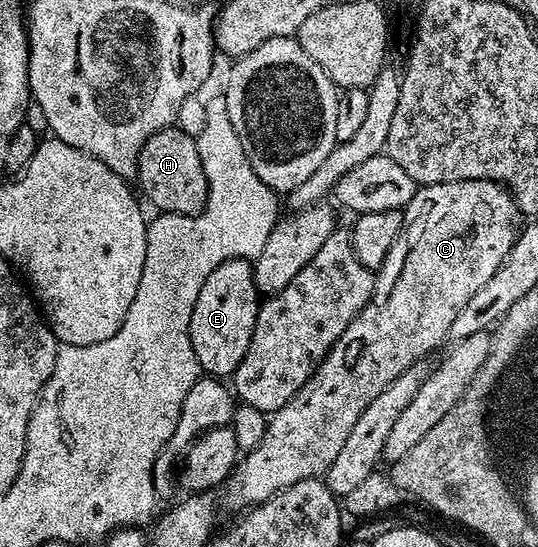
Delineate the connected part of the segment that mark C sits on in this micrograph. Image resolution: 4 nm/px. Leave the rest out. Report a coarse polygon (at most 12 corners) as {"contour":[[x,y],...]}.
{"contour":[[489,180],[420,185],[375,291],[221,487],[326,475],[448,341],[521,229]]}

